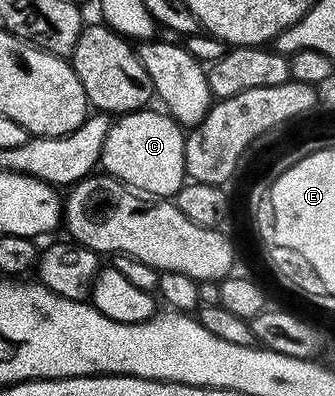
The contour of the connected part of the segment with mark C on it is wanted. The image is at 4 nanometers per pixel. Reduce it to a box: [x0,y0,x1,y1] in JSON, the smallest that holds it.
[100,112,186,198]

